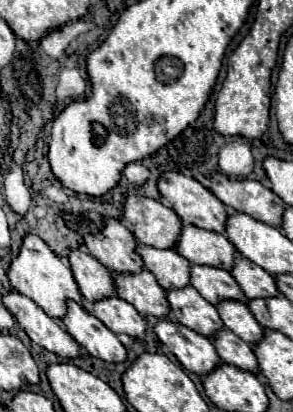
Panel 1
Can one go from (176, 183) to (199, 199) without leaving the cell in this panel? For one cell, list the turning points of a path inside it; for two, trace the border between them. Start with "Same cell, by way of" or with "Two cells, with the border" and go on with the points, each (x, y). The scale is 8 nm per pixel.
Same cell, by way of (191, 198)

